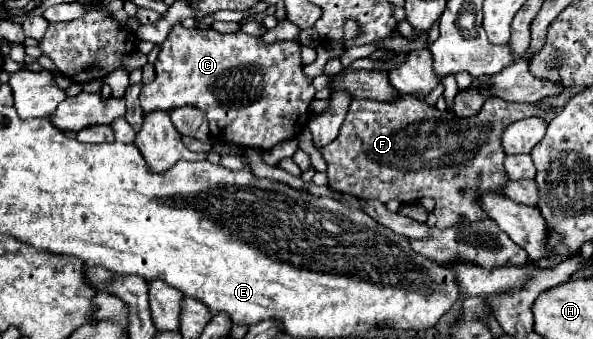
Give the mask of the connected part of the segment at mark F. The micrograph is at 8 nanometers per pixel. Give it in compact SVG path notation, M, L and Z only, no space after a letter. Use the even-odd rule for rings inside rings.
M400 95L394 101L370 101L370 99L352 99L346 119L340 127L338 137L322 149L322 157L328 163L330 189L340 193L350 193L360 199L376 199L388 203L396 199L400 203L414 203L422 197L430 197L436 201L436 229L448 229L462 223L474 223L482 219L490 219L488 213L480 205L482 193L498 193L504 195L504 183L508 181L504 159L506 153L502 149L502 133L504 129L518 119L554 115L556 109L544 101L522 105L504 101L500 97L490 97L480 113L464 119L450 111L438 111L436 107L412 97Z

